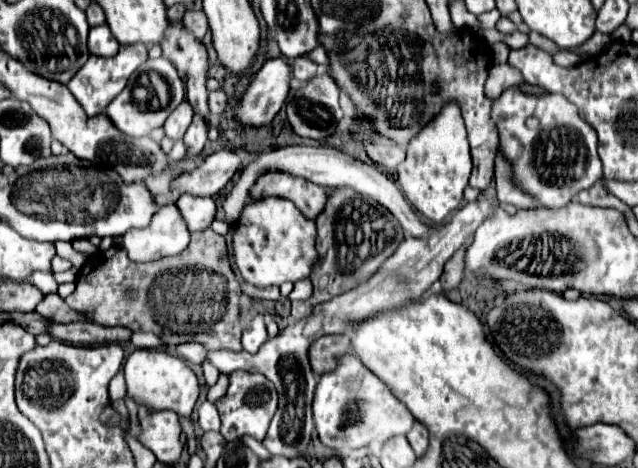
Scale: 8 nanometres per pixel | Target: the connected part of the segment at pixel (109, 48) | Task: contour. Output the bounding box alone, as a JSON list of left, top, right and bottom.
[88,25,120,57]

